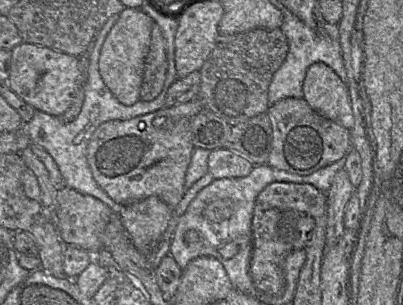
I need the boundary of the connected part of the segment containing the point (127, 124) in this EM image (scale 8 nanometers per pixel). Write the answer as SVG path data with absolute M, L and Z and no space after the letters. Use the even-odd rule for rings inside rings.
M199 99L135 117L101 124L87 145L87 162L97 184L120 205L157 196L173 210L185 194L185 176L195 149L191 119L203 109Z

